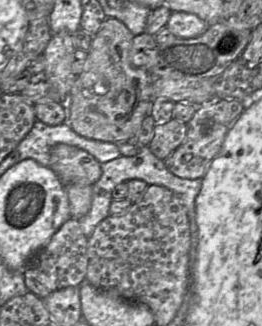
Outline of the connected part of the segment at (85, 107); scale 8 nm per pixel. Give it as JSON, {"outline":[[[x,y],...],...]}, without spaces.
{"outline":[[[106,18],[93,36],[83,71],[76,76],[67,99],[67,120],[78,135],[103,142],[134,141],[143,119],[149,114],[152,76],[130,61],[134,35],[125,24]]]}

